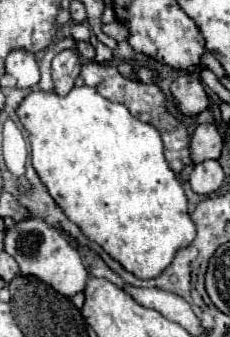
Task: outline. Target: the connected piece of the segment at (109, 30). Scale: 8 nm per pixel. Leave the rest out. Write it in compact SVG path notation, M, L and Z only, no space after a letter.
M114 22L114 24L104 24L102 26L102 30L108 34L108 36L112 36L114 40L118 40L118 42L124 42L126 38L128 38L128 28L124 26L124 24L120 24L120 22Z

